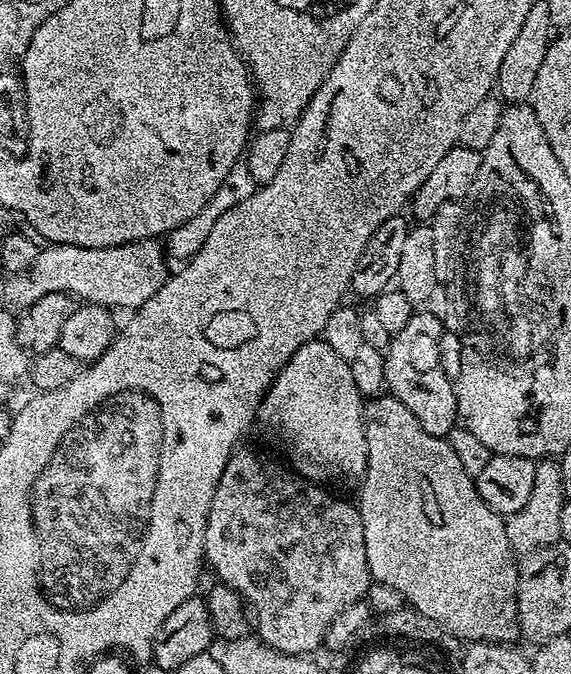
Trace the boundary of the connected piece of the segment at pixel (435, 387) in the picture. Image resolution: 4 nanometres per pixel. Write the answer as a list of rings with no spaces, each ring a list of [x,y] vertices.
[[[428,310],[413,311],[410,322],[406,327],[398,330],[398,334],[387,341],[388,348],[384,352],[386,362],[386,378],[384,379],[387,391],[414,418],[418,418],[418,426],[426,430],[426,434],[447,437],[448,431],[458,424],[456,405],[456,385],[454,380],[447,376],[440,361],[440,339],[446,331],[446,324]]]

